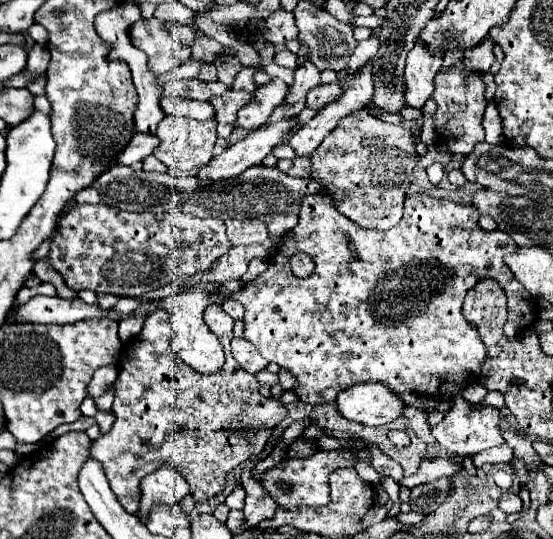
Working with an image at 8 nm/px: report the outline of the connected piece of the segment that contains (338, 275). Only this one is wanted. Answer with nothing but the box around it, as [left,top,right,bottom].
[239,194,535,456]

